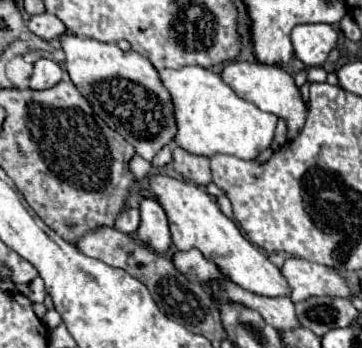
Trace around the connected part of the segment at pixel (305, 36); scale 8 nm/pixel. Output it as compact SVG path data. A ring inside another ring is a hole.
M299 24L291 32L291 42L295 48L295 56L305 64L305 66L323 66L329 52L337 46L337 30L329 24Z

